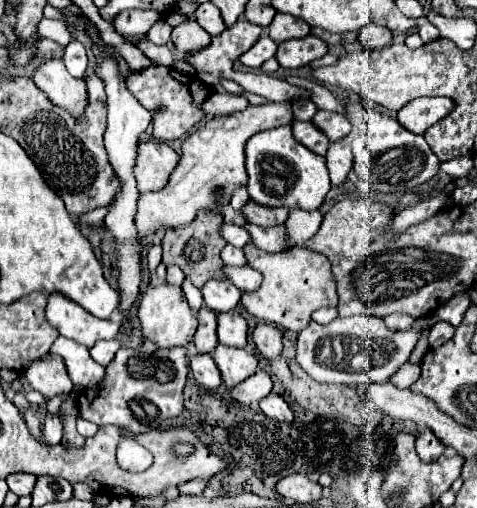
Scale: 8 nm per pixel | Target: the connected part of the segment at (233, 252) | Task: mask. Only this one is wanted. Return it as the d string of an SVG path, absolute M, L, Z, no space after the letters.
M227 244L225 246L221 252L221 258L226 265L241 267L248 264L242 249L232 244Z

